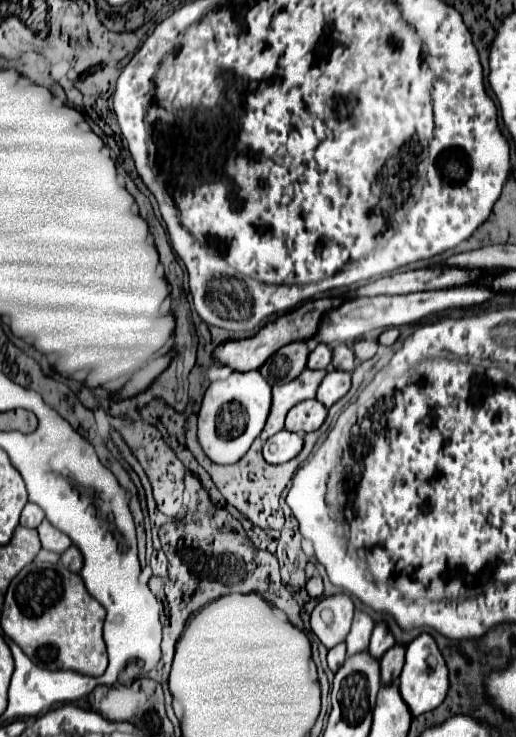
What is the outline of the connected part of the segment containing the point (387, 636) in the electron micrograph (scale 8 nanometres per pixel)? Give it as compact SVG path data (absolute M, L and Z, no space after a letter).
M379 622L379 624L375 624L375 628L373 628L373 634L371 634L371 644L369 644L369 652L375 656L375 658L381 658L391 646L395 644L395 638L393 638L393 634L391 634L391 630L383 624L383 622Z

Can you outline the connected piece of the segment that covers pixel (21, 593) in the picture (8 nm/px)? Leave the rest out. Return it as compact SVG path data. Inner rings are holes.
M31 562L9 584L3 606L3 632L41 668L101 676L107 668L103 642L105 608L87 592L79 574L61 564Z

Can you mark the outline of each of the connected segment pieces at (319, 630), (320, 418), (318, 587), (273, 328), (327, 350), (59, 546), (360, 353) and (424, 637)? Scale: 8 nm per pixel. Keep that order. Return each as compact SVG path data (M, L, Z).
M333 594L321 598L313 608L309 620L313 634L327 648L333 648L335 644L343 642L345 636L349 634L353 610L355 610L353 600L347 594Z
M303 400L297 406L293 406L285 420L285 430L295 434L309 434L321 428L327 416L327 408L317 400Z
M311 576L307 580L305 588L307 588L307 592L309 592L311 598L319 598L323 594L323 580L321 580L321 576Z
M331 296L331 298L319 298L319 300L309 300L305 302L301 308L297 310L291 310L283 316L279 316L277 320L273 322L267 322L253 338L245 338L239 340L239 342L225 342L221 344L217 350L215 350L215 360L221 362L221 364L227 364L231 366L233 370L237 372L247 372L247 370L255 370L255 368L261 368L263 362L275 354L279 348L283 348L285 344L291 344L291 342L297 342L297 340L309 340L317 334L319 330L319 324L323 320L323 316L329 312L329 310L335 310L337 306L341 306L343 302L347 302L349 298L345 296Z
M317 344L317 348L309 356L307 368L311 368L311 370L329 368L329 364L331 364L331 352L333 352L333 348L329 344Z
M43 520L41 526L37 528L37 532L39 532L39 538L41 538L41 546L45 550L51 550L51 552L59 552L61 554L63 550L67 550L73 544L69 540L69 536L63 534L61 530L57 530L55 526L51 526L49 520Z
M359 340L359 342L355 342L355 346L353 346L353 350L355 350L355 356L357 356L357 360L369 360L371 356L375 356L375 352L377 352L377 340Z
M419 634L409 646L407 646L407 654L405 654L405 666L401 670L399 676L399 690L403 700L407 702L409 710L413 716L419 716L423 712L429 712L433 708L437 708L445 696L447 696L447 688L449 688L449 678L447 678L447 664L433 640L431 634Z

